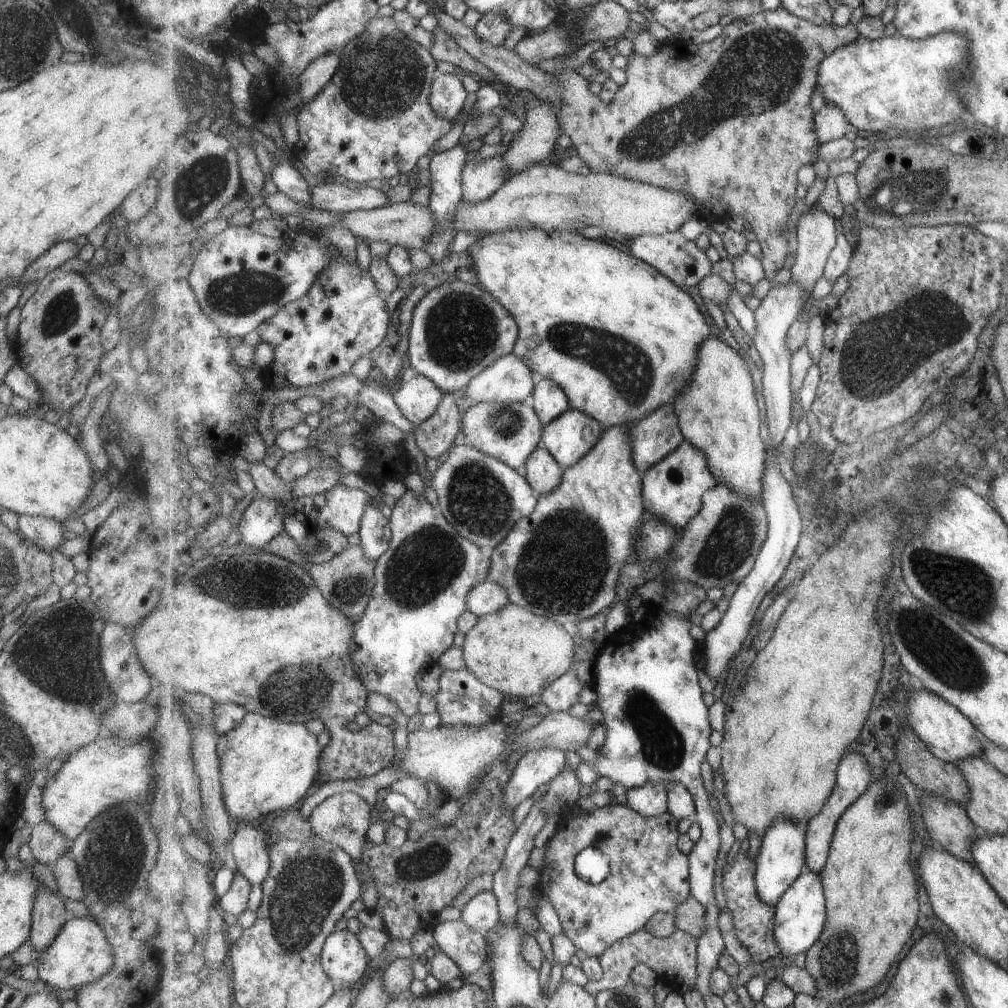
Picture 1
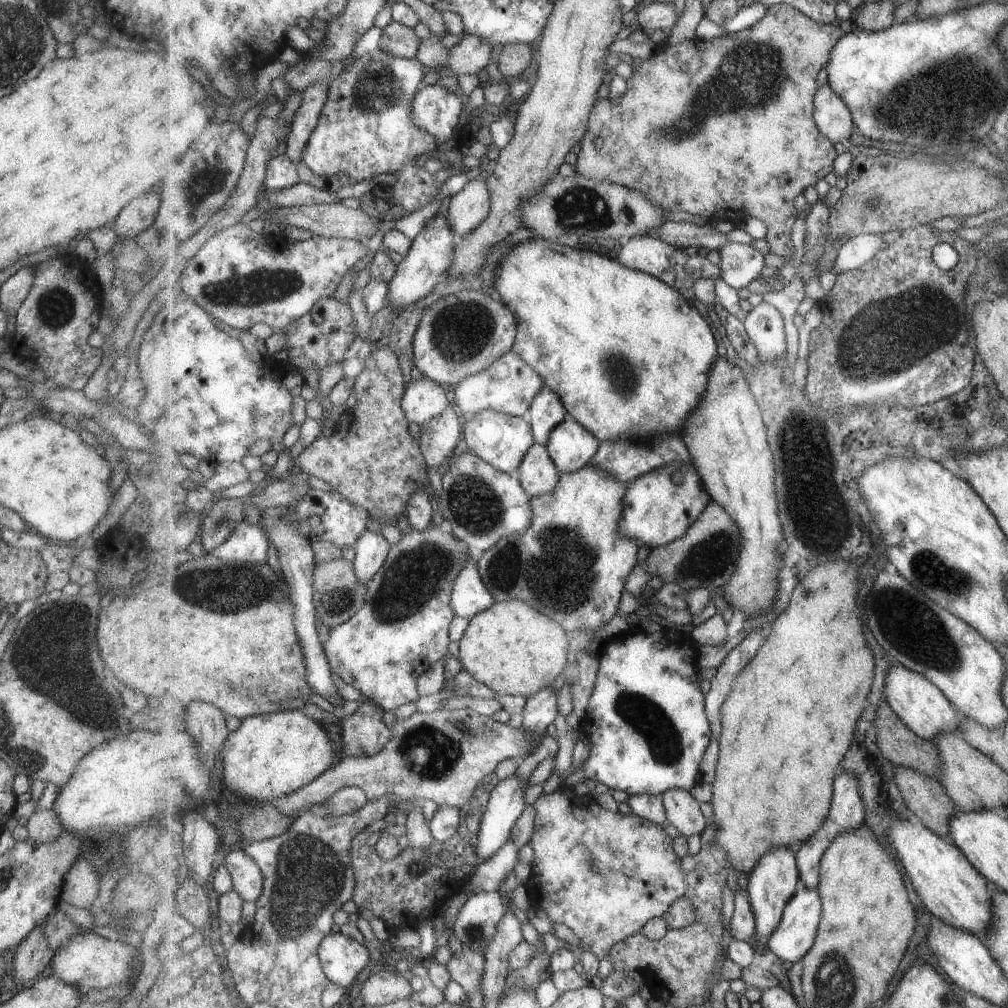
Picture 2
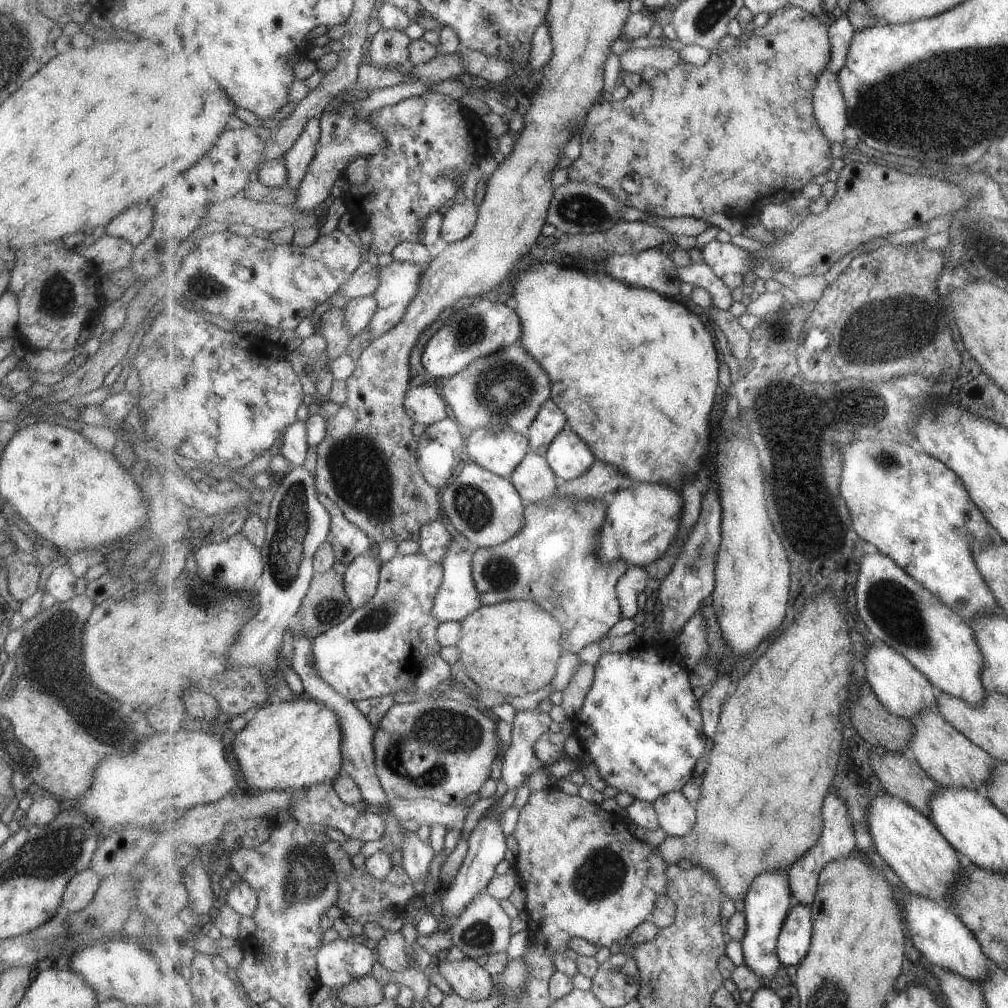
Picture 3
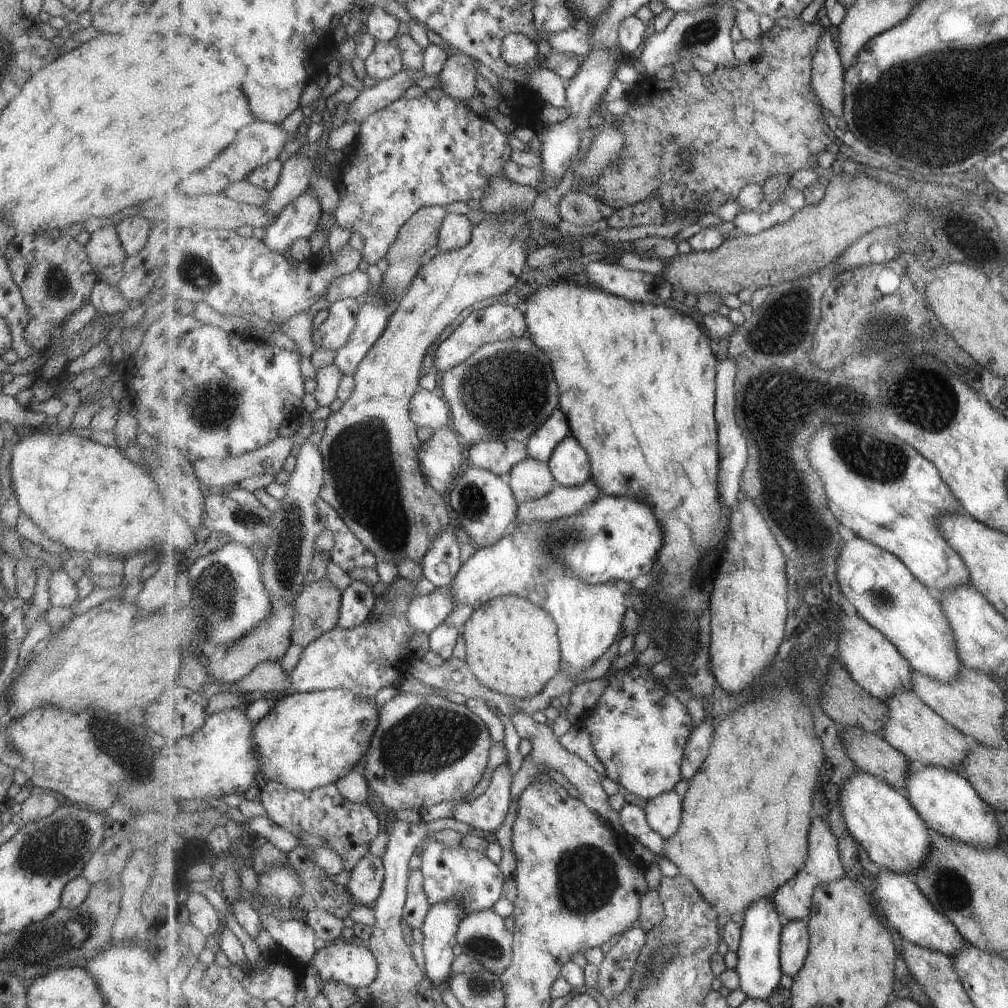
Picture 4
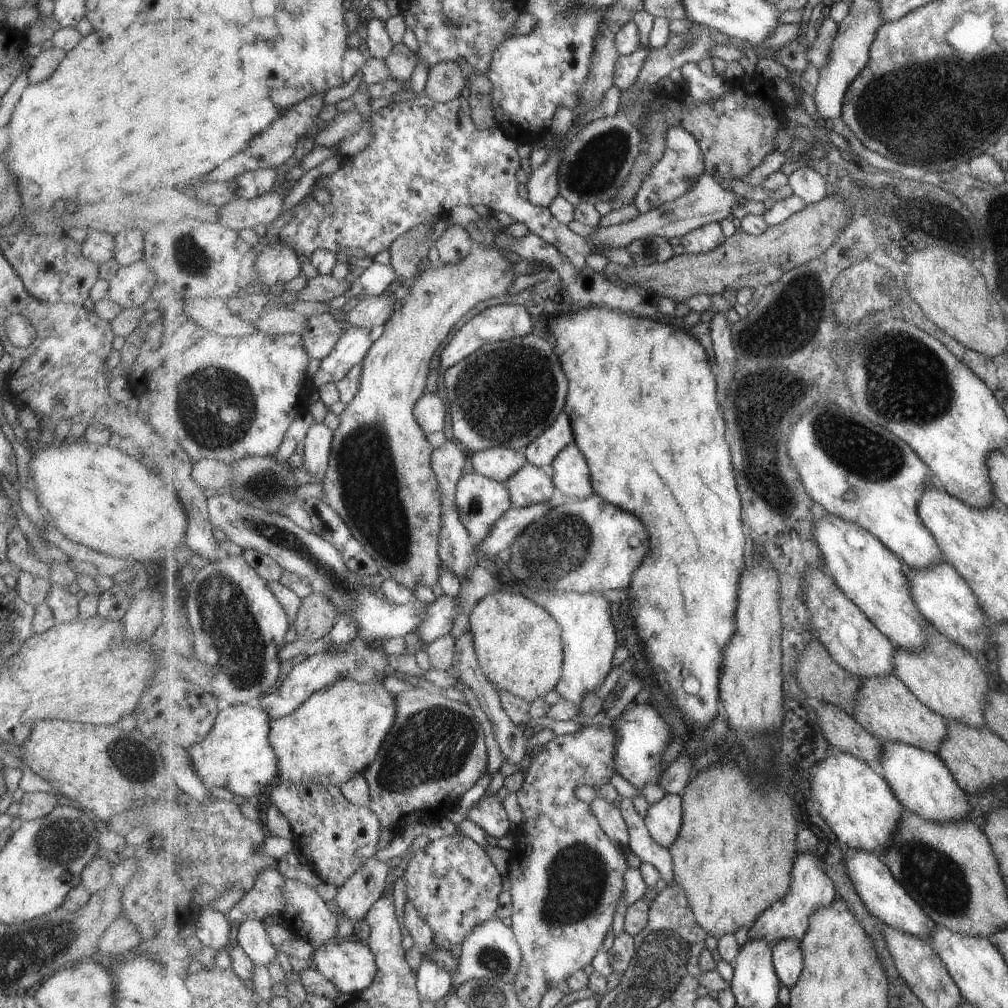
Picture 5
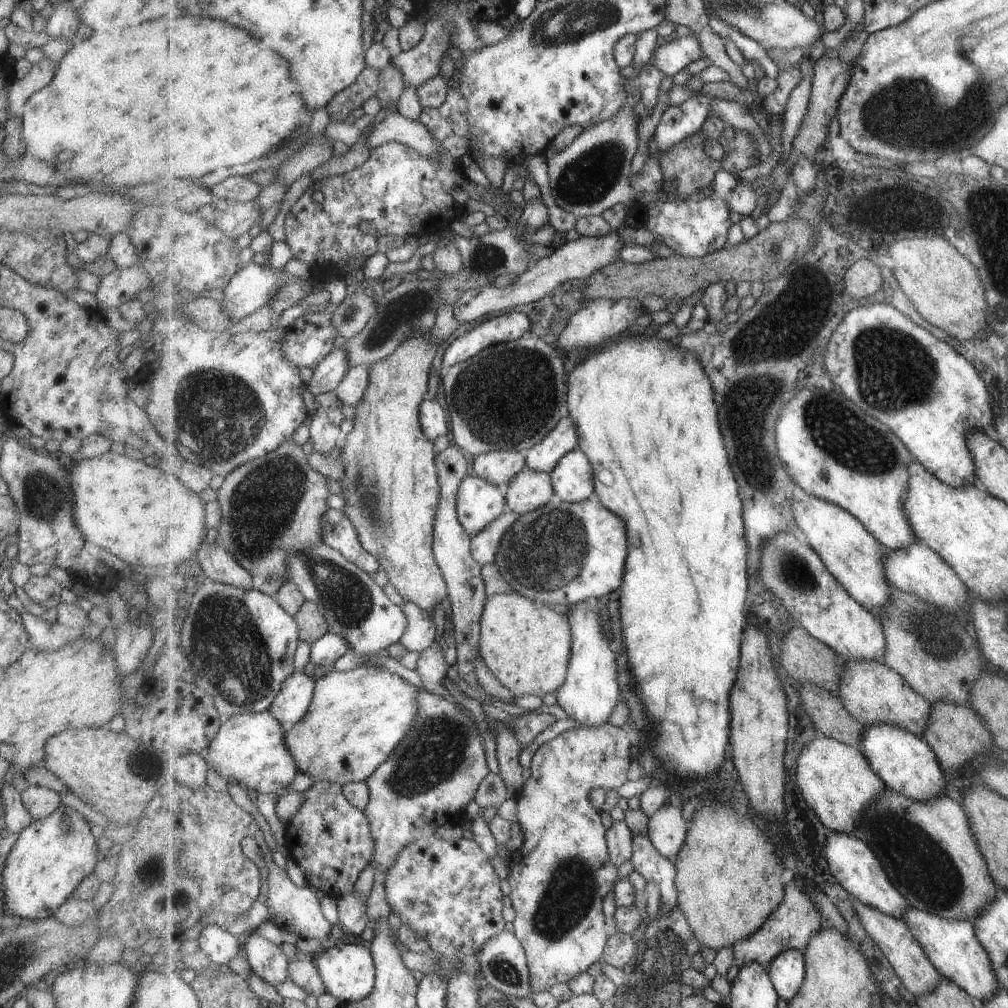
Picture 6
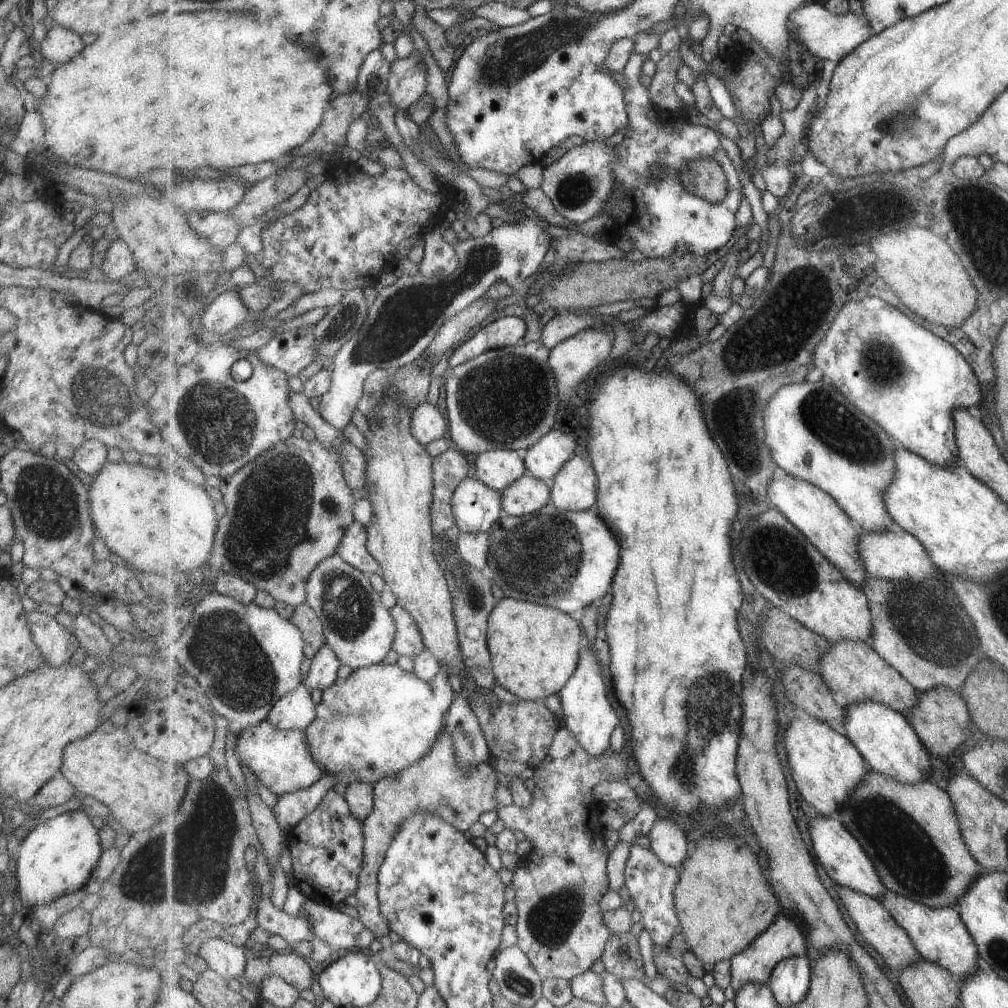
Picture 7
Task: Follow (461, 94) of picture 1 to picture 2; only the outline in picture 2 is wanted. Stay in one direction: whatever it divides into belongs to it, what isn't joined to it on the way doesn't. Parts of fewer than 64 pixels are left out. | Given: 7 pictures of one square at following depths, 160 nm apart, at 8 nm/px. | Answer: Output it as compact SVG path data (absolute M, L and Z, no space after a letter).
M439 84L427 85L413 101L414 121L438 138L438 146L447 140L461 118L463 102L455 92Z

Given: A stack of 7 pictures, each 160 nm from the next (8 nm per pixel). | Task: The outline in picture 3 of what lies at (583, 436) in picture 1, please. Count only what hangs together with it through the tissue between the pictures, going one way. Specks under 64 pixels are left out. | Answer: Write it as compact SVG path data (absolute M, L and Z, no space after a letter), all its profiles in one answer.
M572 428L563 429L553 439L546 457L555 474L565 481L585 474L597 459L592 447Z

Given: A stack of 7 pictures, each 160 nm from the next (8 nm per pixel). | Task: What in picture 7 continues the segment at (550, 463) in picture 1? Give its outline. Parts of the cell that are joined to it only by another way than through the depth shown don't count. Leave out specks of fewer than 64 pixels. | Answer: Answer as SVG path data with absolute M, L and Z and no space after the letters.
M535 475L517 479L503 490L503 508L508 516L520 517L535 513L551 504L552 489L549 481Z

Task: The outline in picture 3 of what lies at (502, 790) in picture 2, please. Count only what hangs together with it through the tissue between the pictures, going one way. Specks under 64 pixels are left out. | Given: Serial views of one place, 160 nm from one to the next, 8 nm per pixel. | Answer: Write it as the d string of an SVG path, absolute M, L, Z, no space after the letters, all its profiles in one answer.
M499 812L489 813L478 821L469 837L468 851L464 858L458 874L454 877L452 884L443 891L440 903L444 910L443 920L439 919L440 929L450 930L458 916L465 907L481 893L487 892L491 879L496 875L496 868L505 860L507 854L507 835L502 827L502 814Z

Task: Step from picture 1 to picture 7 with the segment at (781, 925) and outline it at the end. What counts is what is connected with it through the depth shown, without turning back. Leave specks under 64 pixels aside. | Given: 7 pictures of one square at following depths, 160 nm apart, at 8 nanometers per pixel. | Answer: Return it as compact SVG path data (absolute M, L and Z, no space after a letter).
M809 955L787 957L777 964L769 985L781 1005L791 1006L804 1000L812 985Z

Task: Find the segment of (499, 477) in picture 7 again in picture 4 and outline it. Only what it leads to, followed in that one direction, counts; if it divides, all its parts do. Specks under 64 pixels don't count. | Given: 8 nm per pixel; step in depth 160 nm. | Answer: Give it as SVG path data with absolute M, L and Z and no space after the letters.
M515 439L508 441L484 440L473 444L468 450L470 465L506 477L509 476L516 464L527 457L528 446Z

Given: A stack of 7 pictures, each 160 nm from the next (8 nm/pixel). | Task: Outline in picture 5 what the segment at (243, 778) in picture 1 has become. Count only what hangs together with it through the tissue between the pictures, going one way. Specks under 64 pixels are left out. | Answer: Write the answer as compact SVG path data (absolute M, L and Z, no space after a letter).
M341 679L319 689L294 713L272 722L272 745L280 760L279 780L297 784L342 785L357 773L364 773L373 764L395 720L396 698L387 692L382 682L360 683L355 679Z

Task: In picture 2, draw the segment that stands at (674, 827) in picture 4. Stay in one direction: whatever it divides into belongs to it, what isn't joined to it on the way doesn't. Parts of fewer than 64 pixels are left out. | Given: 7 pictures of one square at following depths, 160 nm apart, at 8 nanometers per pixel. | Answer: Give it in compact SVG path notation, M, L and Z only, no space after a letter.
M672 788L663 794L664 805L669 823L686 837L691 834L700 835L708 825L708 818L702 810L702 803L691 794L691 791Z

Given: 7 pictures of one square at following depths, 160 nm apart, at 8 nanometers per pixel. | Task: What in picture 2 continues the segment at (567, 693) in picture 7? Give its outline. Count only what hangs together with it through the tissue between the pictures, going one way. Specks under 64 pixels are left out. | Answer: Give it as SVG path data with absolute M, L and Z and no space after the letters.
M591 462L577 472L561 474L559 484L557 484L555 490L538 497L532 497L533 522L526 532L503 537L493 548L479 554L476 562L481 578L484 579L485 586L488 586L488 589L492 591L496 602L520 600L529 603L535 610L549 615L557 622L560 622L570 635L579 634L579 630L582 632L583 629L591 629L592 632L597 632L607 625L611 619L619 614L620 602L626 591L627 579L638 563L638 542L634 538L622 535L620 531L620 520L624 515L624 500L629 489L630 483L622 481L620 478L608 473L605 469L600 469Z

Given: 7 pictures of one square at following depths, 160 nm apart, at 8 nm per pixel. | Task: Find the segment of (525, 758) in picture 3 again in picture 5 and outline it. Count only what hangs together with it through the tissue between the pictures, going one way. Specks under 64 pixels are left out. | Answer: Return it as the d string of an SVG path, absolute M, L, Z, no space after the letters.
M489 795L468 810L467 818L487 834L499 839L512 834L512 822L503 802L496 795Z

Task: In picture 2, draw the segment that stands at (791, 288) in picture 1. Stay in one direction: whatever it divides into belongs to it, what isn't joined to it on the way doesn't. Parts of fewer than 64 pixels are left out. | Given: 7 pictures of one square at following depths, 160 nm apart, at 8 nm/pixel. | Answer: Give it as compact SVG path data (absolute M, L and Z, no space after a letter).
M763 300L747 314L744 323L763 363L774 363L785 357L787 332L783 313L775 305Z

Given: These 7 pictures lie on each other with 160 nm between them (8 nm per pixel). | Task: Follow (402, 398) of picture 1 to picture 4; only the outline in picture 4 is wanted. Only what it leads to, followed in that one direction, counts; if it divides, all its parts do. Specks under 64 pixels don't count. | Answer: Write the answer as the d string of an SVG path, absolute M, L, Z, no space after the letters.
M417 391L412 398L410 414L418 427L427 426L439 430L449 422L450 405L435 392Z

